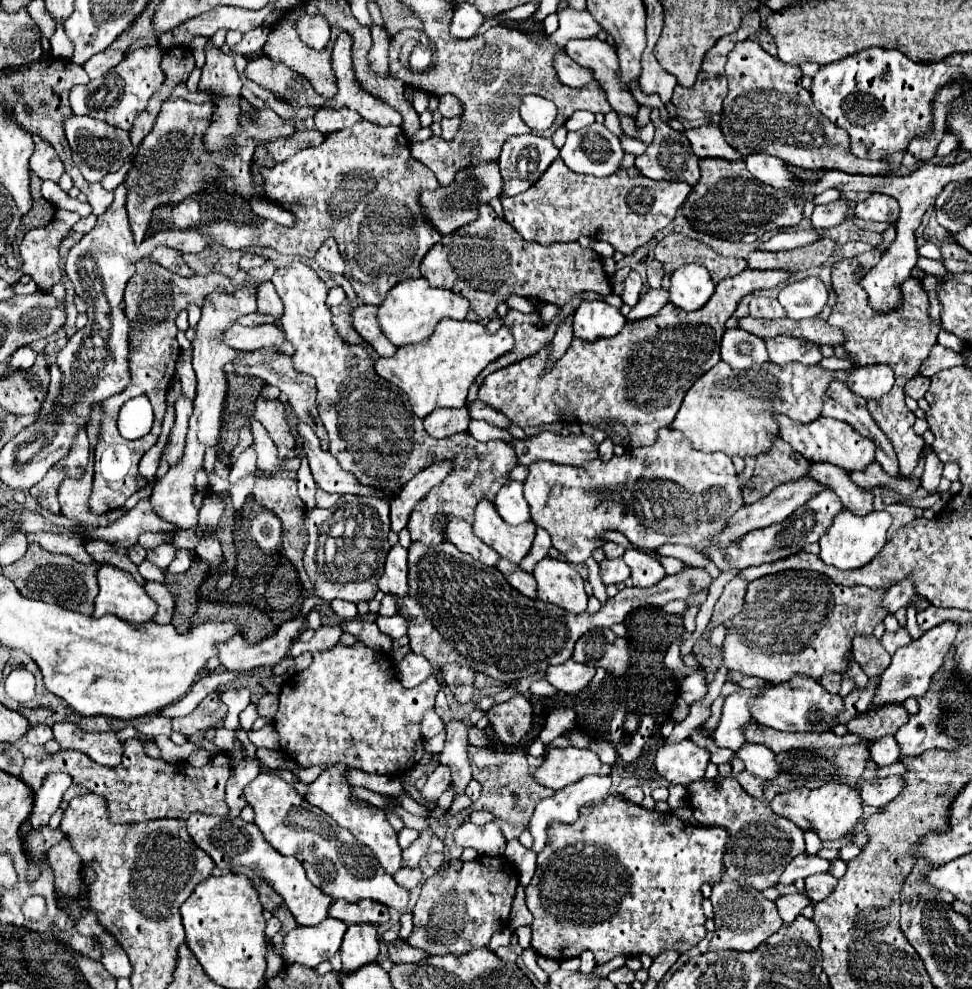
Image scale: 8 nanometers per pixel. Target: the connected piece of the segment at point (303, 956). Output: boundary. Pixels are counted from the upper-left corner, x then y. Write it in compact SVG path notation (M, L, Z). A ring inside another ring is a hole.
M326 917L314 927L296 927L284 937L282 959L304 967L316 967L340 949L344 933L346 923L332 917Z

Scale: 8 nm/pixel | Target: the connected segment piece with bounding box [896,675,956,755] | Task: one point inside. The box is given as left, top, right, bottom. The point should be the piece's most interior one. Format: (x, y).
(921, 733)

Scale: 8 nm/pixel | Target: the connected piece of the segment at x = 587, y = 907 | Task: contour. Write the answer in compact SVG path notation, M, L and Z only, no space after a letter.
M608 795L604 801L600 803L594 803L594 805L586 805L580 809L580 817L576 823L572 825L564 825L564 823L552 823L550 827L550 833L548 833L548 843L546 847L538 853L538 867L536 867L536 873L530 881L530 885L526 887L526 905L534 917L532 921L532 941L530 945L534 947L534 951L542 957L550 957L554 961L566 961L566 959L572 959L572 957L578 957L582 951L592 951L594 957L596 957L596 963L598 965L604 965L608 963L612 957L616 955L640 955L640 953L648 953L652 957L656 957L664 947L668 949L676 949L678 953L686 953L690 951L698 941L702 941L706 937L706 929L704 929L704 923L706 923L706 917L704 917L704 911L700 907L702 903L702 893L700 893L700 887L704 883L716 883L720 881L720 875L722 875L722 855L726 851L726 829L720 829L720 827L702 827L702 825L690 825L682 819L678 819L676 815L672 813L656 813L656 811L648 811L632 801L628 801L624 795Z

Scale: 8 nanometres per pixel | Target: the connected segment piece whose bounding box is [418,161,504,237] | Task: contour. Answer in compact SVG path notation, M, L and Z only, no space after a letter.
M484 161L484 165L476 165L472 169L460 169L456 173L452 185L438 187L434 191L422 189L418 203L422 207L426 221L444 237L444 235L456 231L458 227L472 223L476 219L476 215L480 215L478 207L482 203L490 203L494 197L500 197L502 187L504 187L504 179L500 177L498 161Z

